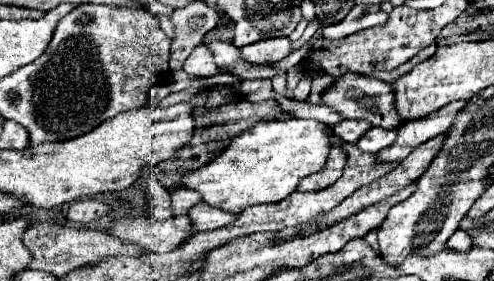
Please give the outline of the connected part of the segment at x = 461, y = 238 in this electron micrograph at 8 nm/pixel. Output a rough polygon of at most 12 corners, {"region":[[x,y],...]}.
{"region":[[460,228],[448,238],[446,248],[468,252],[470,236]]}

